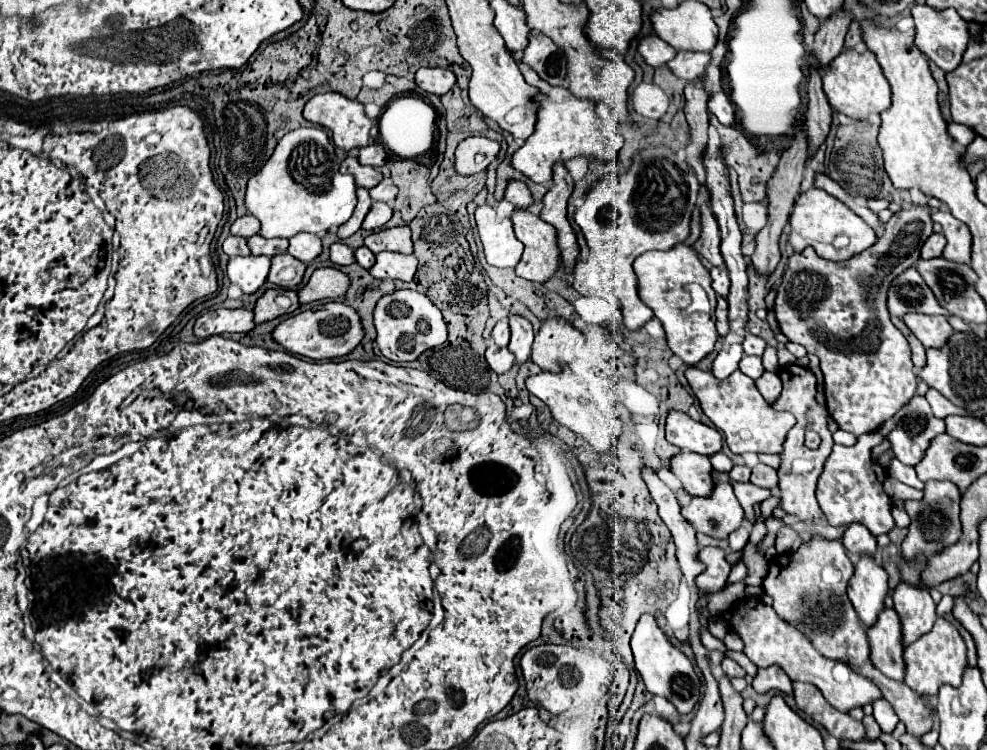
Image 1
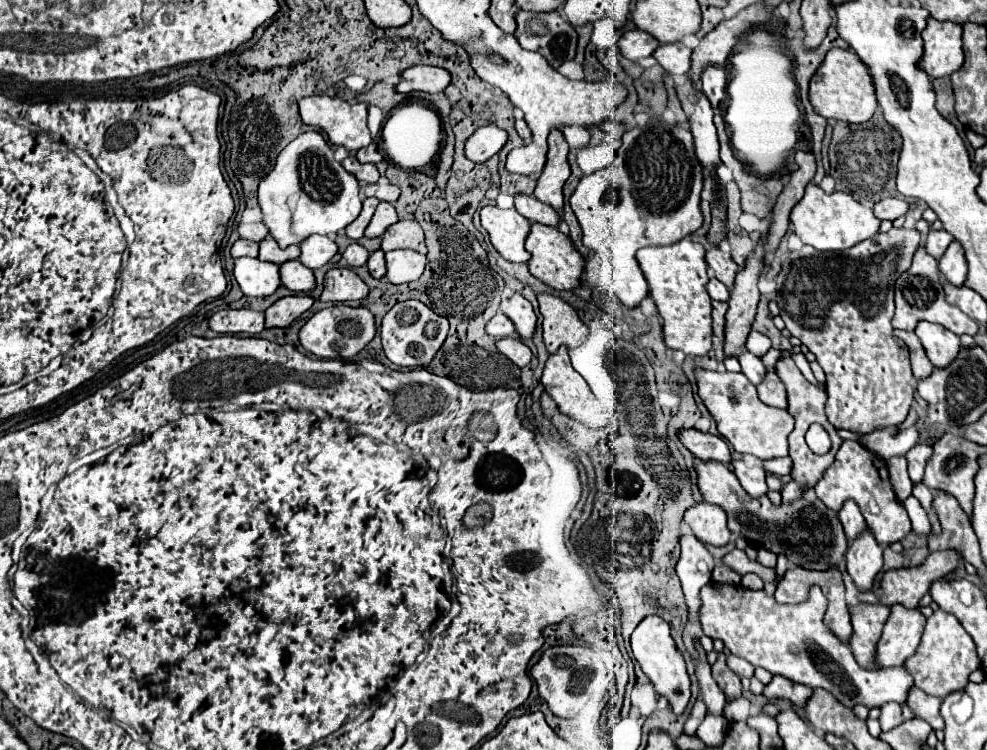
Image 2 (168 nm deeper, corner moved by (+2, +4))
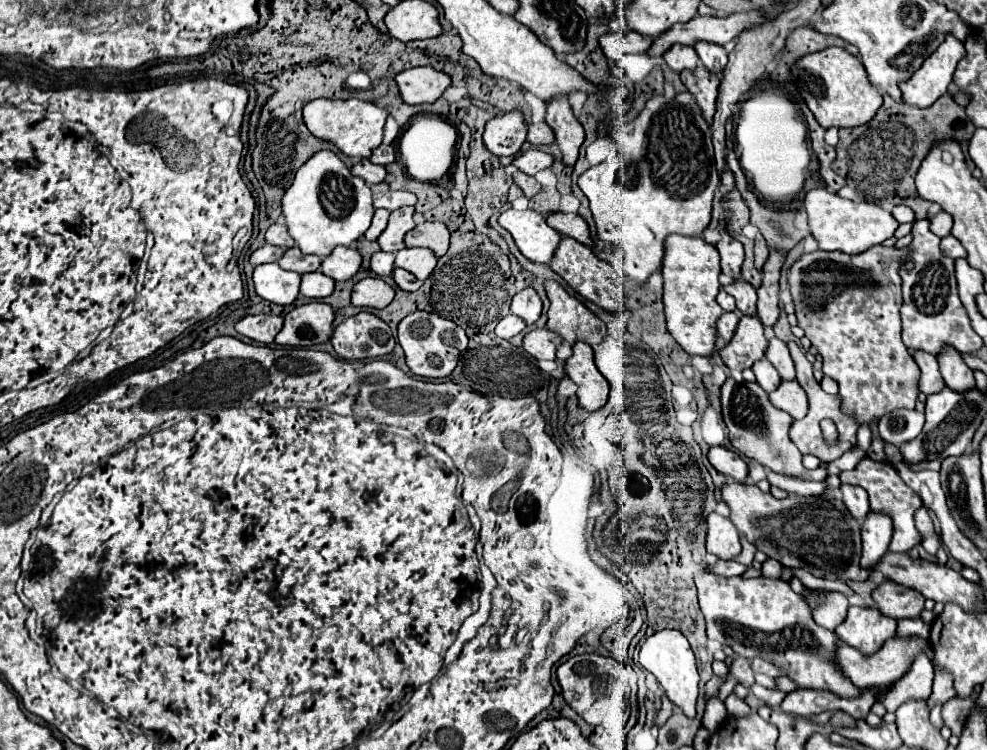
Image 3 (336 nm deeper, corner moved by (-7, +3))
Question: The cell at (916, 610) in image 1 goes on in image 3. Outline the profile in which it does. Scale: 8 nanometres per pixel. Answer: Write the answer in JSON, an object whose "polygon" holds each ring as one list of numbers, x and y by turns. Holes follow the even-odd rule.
{"polygon":[[910,635,910,637,892,637,888,639,882,649,878,649,874,655,862,655,858,649,846,645,846,643,838,643,838,651,836,651,836,661,842,667,842,673,846,677,850,677,850,681,856,687,886,687,894,681,898,681,902,675,906,675,910,671,910,665,914,663,914,657,918,657,918,653,924,653,928,647,928,641,924,637,918,635]]}

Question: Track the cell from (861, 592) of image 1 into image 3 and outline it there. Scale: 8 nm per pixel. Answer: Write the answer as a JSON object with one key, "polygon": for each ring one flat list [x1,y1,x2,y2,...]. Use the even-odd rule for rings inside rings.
{"polygon":[[868,513,862,521,862,559,860,567,870,571,888,551,892,537,892,521,882,513]]}

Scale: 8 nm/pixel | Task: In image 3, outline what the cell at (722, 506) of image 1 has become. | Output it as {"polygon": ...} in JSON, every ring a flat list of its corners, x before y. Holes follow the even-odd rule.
{"polygon":[[710,513,706,517,706,525,708,525,708,531,706,531,708,553,716,555,718,559,734,559,742,551,738,531,728,517]]}

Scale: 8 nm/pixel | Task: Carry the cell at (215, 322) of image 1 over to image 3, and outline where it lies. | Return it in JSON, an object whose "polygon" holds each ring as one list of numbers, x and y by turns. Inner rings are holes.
{"polygon":[[246,315,236,323,236,331,248,339,254,339,258,343,272,343,276,333,282,329,284,319,276,315]]}

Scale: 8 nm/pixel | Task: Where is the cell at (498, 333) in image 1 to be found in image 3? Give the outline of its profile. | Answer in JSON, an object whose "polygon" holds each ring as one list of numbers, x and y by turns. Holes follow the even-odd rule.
{"polygon":[[506,315,496,325,496,335,502,337,502,339,510,339,510,337,518,335,520,331,524,331,524,327,526,327,526,323,522,319,518,319,516,315]]}

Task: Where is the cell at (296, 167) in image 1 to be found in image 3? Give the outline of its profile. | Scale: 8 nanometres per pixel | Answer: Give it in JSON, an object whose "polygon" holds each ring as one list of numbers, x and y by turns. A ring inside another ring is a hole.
{"polygon":[[318,151,294,173,292,185,282,195,282,215,302,253,326,257,336,245,350,245,370,227,374,215,372,191,360,177,350,173,336,153]]}

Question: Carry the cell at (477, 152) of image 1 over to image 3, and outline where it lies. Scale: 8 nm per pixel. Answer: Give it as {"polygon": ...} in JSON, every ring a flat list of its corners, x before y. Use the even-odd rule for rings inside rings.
{"polygon":[[520,111,498,115,486,123,484,145,496,157,516,155,524,141,526,141,526,123]]}

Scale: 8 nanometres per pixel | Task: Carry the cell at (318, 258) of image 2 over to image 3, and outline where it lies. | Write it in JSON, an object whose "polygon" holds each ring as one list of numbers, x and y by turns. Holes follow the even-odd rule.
{"polygon":[[342,245,342,247,334,249,334,253,330,257,322,259,322,265,318,271,332,277,334,281,346,281,360,269,360,263,362,263,360,253,352,247]]}

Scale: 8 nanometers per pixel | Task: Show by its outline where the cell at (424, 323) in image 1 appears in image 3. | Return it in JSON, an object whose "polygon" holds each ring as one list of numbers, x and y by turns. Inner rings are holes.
{"polygon":[[414,311,398,323,398,343,404,349,406,365,414,375,426,379,438,379,452,373,460,353,468,345,468,337,462,331,462,327,450,319,444,319,430,311]]}

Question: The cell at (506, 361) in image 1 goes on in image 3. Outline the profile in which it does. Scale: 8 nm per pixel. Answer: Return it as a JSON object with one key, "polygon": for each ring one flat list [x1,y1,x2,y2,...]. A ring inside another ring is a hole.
{"polygon":[[536,329,524,335,522,349,534,359,556,359,556,345,560,343,562,339,556,333,550,333,548,329]]}

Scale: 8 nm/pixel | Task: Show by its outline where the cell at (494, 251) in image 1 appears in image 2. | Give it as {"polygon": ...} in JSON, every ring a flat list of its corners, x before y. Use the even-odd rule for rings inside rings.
{"polygon":[[485,206,481,208,481,224,489,232,491,244,505,260,527,262,531,258,531,254,525,250,531,222,515,208,501,210,497,206]]}

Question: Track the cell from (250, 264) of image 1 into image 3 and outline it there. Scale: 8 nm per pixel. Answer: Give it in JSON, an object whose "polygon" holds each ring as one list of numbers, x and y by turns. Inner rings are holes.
{"polygon":[[266,263,254,267,254,289,256,293,272,303,290,305,298,297,300,275,294,271,284,271,278,263]]}

